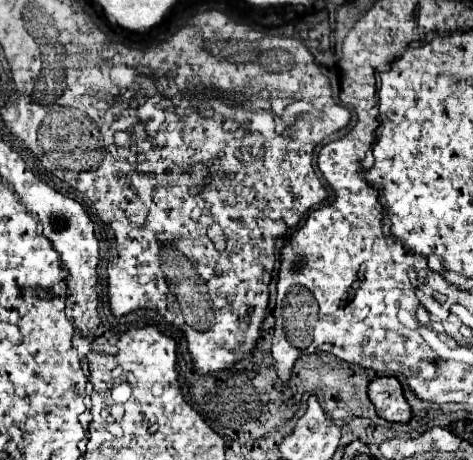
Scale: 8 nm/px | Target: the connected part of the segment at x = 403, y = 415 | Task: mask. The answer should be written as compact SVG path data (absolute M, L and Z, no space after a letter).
M374 378L368 386L368 396L376 406L376 414L388 422L410 422L412 412L396 378Z

